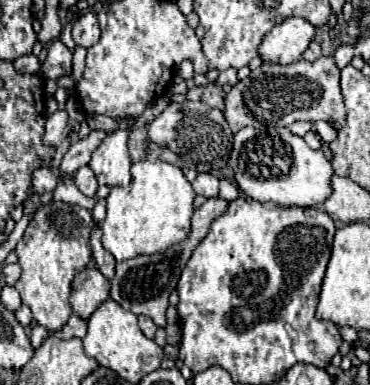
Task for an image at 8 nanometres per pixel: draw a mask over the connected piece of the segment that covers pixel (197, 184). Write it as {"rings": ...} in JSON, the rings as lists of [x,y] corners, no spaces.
{"rings":[[[198,174],[192,182],[192,188],[196,194],[202,194],[206,198],[218,196],[218,178],[212,174]]]}

